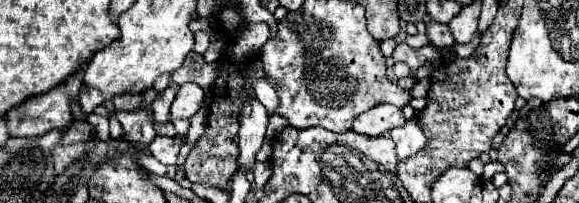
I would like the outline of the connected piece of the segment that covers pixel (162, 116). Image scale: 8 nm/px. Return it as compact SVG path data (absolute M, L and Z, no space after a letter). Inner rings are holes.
M167 88L165 92L161 92L161 94L153 100L153 106L151 106L151 108L153 108L155 120L159 120L159 122L167 122L167 120L169 120L169 106L171 106L175 94L177 94L175 88Z

